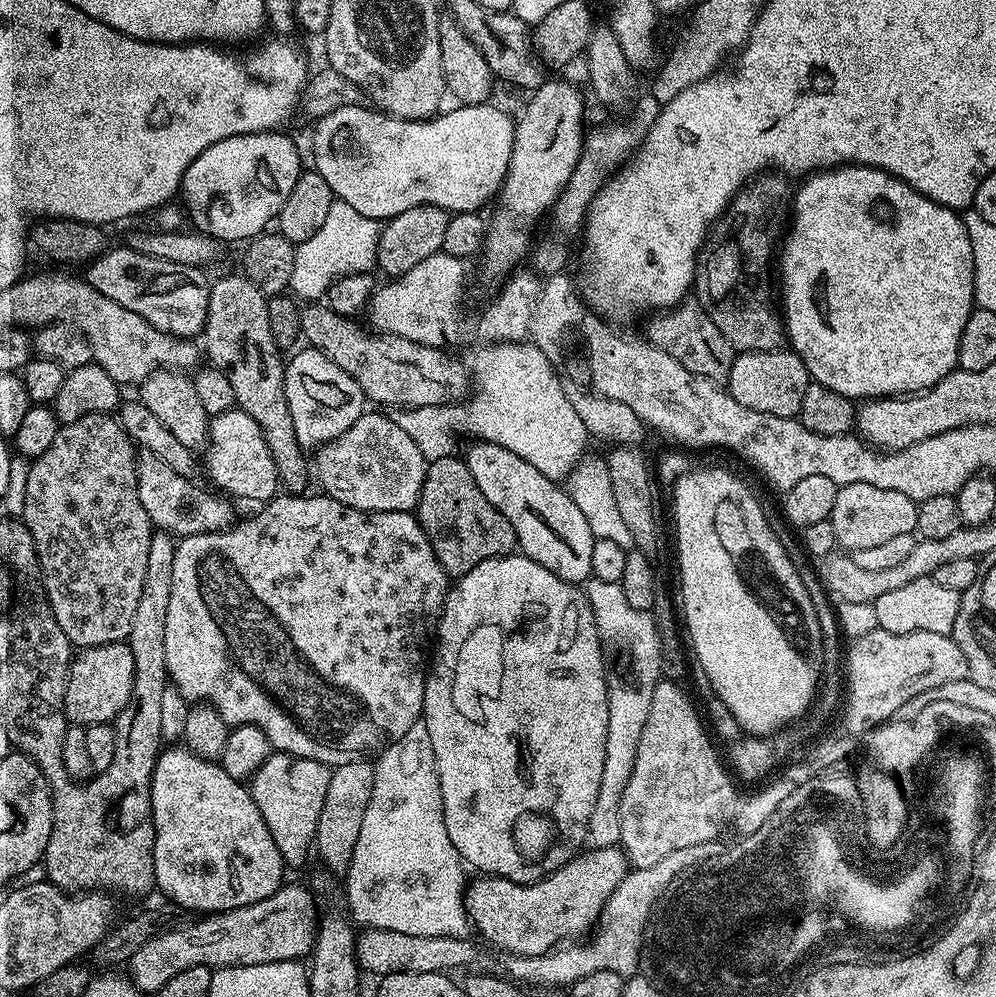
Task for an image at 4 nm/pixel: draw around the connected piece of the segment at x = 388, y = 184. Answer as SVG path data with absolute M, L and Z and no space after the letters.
M492 102L460 104L430 120L399 120L397 116L361 106L355 103L326 114L315 121L316 133L312 136L315 171L326 178L333 197L346 202L346 206L354 206L358 214L387 222L419 204L442 208L449 214L480 212L483 204L499 193L508 173L516 125L513 117L495 108Z

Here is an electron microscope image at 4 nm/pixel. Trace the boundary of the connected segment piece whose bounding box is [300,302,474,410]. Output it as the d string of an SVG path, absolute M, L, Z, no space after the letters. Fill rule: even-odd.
M320 302L305 303L300 309L301 337L311 347L326 354L326 358L342 366L342 370L358 382L365 397L376 403L373 405L389 404L389 409L399 410L453 405L469 399L474 388L473 373L469 365L467 368L462 361L447 356L449 353L445 349L422 346L401 336L377 334L372 330L363 332L355 324L353 319L334 314L334 310Z

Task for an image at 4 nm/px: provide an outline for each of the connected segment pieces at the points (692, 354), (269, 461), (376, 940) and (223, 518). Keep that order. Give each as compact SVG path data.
M681 302L675 308L653 315L656 317L648 324L646 339L655 348L666 350L670 358L682 362L682 366L686 366L690 374L717 382L727 381L734 359L731 342L726 338L726 334L722 334L722 330L718 330L718 326L714 326L714 322L699 303L688 303Z
M233 410L211 417L210 439L202 455L203 471L206 476L208 472L209 478L217 484L215 487L221 493L232 498L241 496L244 500L260 500L259 502L267 502L277 495L278 481L274 458L266 446L266 438L262 438L258 422L254 422L250 414Z
M369 928L356 937L356 962L365 973L373 972L376 978L390 974L445 974L455 973L455 968L468 968L480 956L472 938L462 936L423 936L398 934L392 930Z
M141 451L137 455L136 481L138 502L142 502L142 510L146 510L159 531L167 532L173 538L223 532L233 523L231 499L215 491L207 492L206 489L199 488L199 483L182 478L182 474L177 474L171 466L166 466L166 462L162 462L162 458L155 454Z

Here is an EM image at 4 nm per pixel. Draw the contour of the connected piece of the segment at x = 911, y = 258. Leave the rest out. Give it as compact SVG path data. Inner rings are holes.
M841 164L839 168L825 168L823 172L811 173L801 184L804 185L794 192L796 213L792 216L792 233L783 237L782 247L778 252L778 296L779 299L780 296L784 299L782 323L787 343L791 351L797 352L802 358L809 377L830 390L838 390L838 394L847 396L853 402L885 396L911 396L926 392L942 382L946 374L955 372L958 367L958 342L962 342L962 329L974 307L974 254L963 215L957 209L947 208L918 194L918 190L914 190L897 176L865 164Z

